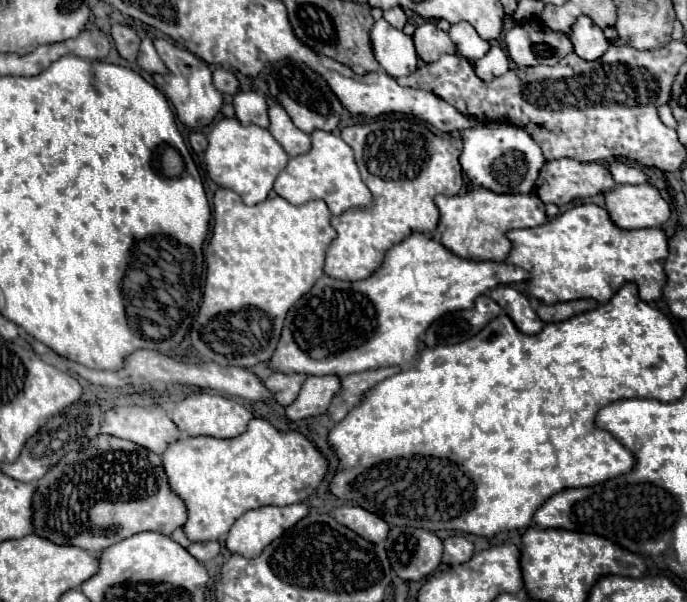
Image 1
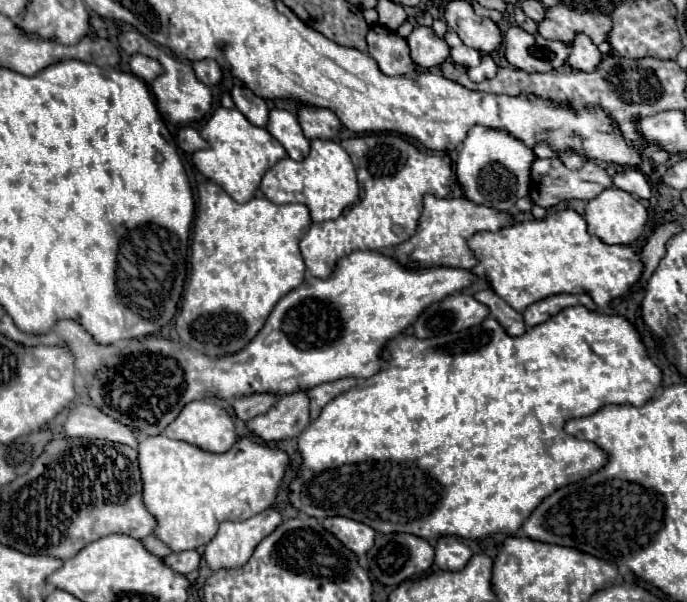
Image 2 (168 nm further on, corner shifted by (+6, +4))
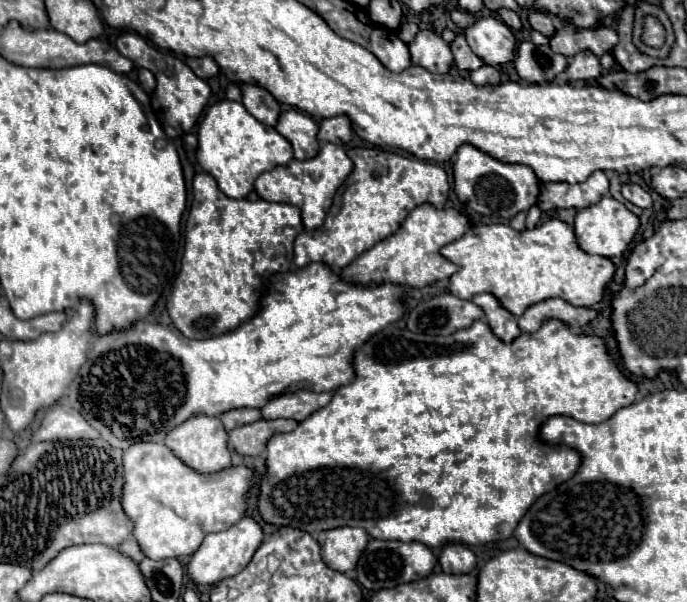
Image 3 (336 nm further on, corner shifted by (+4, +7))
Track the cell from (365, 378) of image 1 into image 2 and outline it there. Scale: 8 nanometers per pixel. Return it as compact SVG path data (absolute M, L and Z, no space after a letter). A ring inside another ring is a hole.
M339 378L335 382L327 382L327 384L321 384L321 386L307 390L309 400L311 400L311 420L319 418L323 406L327 406L337 394L351 390L353 386L357 386L357 378Z

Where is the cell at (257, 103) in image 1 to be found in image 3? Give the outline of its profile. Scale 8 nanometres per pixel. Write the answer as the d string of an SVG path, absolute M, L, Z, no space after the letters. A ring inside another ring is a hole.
M255 83L241 85L241 91L243 91L243 105L247 107L247 111L251 111L251 115L255 115L255 119L259 119L261 123L275 127L281 113L281 105L275 101L275 97Z

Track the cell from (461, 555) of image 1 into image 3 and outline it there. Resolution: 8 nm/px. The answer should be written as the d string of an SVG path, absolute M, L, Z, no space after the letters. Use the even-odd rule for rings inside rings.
M451 543L443 547L439 555L439 563L443 567L443 573L471 573L475 569L475 555L469 547L461 543Z

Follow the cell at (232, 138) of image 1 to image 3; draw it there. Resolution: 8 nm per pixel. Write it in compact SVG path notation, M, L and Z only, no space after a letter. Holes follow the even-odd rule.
M219 101L211 105L199 125L199 149L197 163L215 177L219 189L231 199L245 199L253 191L255 179L277 165L287 165L293 159L291 143L279 135L273 127L259 123L245 107L237 101Z

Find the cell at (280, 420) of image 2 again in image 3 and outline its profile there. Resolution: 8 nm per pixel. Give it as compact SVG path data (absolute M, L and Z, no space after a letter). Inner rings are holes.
M261 419L229 431L227 445L231 451L239 455L259 455L271 435L279 431L287 433L287 431L293 431L295 427L297 427L297 421L291 421L291 419L275 419L271 423Z

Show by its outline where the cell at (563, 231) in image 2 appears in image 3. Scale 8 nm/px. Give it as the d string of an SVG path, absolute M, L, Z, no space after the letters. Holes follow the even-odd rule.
M549 219L521 233L501 223L471 225L461 239L447 243L439 253L459 267L449 279L449 293L467 301L477 293L491 293L515 317L551 297L559 297L575 307L591 307L601 301L607 281L615 275L611 259L579 251L573 227L559 219Z

